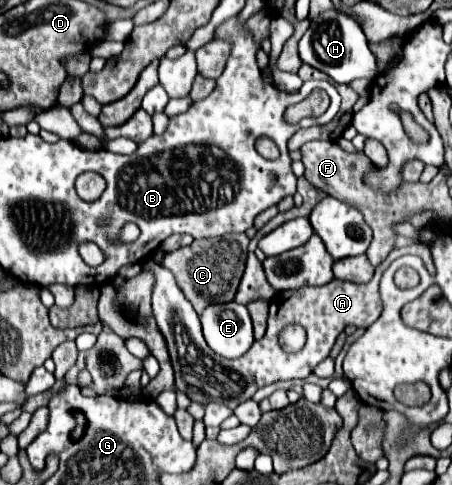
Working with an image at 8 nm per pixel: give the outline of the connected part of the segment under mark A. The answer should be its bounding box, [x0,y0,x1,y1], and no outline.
[142,243,434,409]

